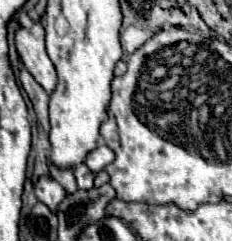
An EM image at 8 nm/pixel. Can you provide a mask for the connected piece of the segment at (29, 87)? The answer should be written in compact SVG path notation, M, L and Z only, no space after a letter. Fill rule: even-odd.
M20 66L18 78L20 78L20 84L22 84L22 88L26 90L28 98L30 98L32 104L34 104L34 110L36 110L36 116L38 116L38 120L40 120L42 130L48 134L48 130L50 130L50 124L48 124L48 98L50 98L50 96L48 96L48 92L32 78L32 74L30 74L24 66Z

